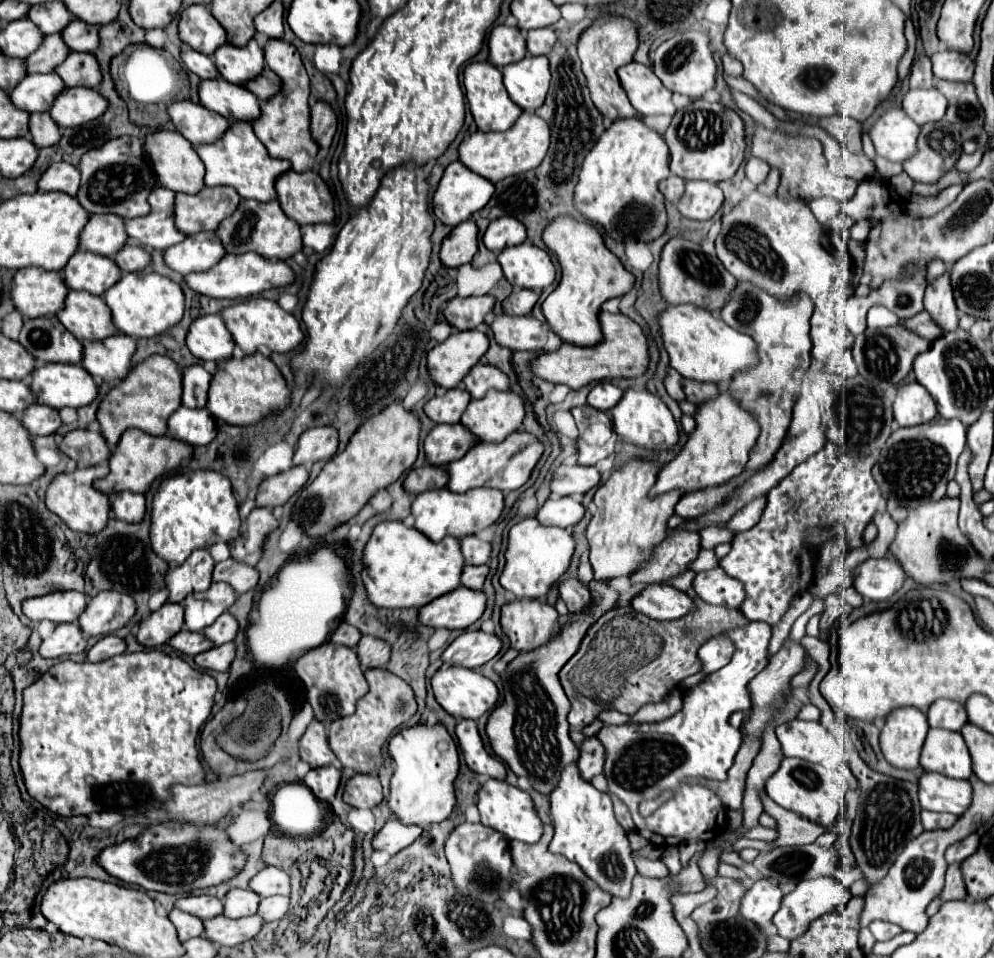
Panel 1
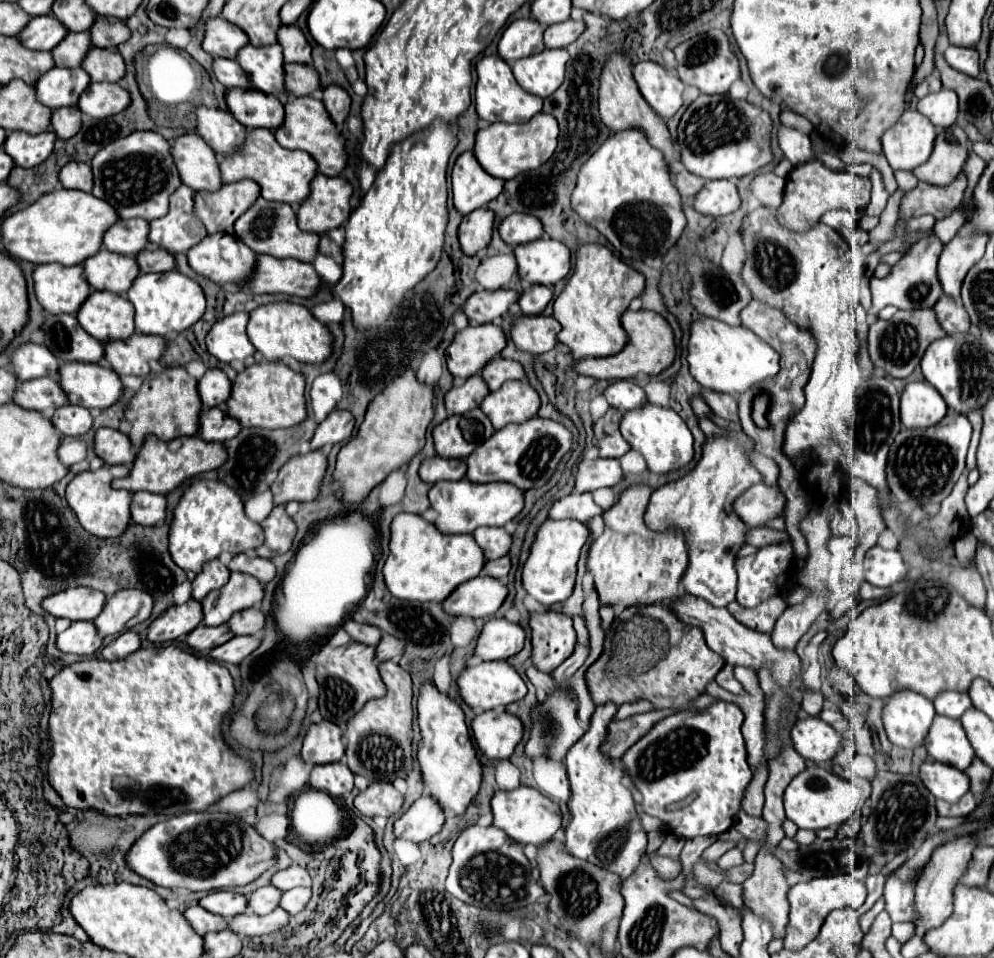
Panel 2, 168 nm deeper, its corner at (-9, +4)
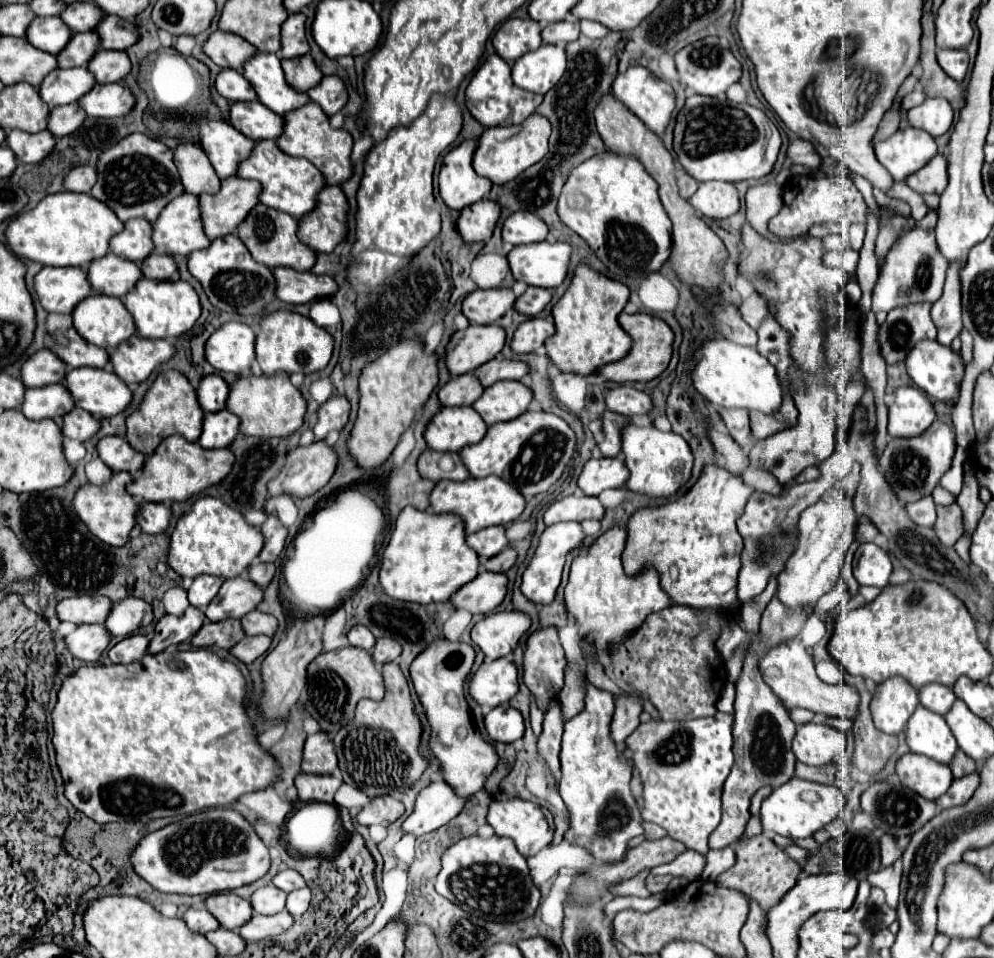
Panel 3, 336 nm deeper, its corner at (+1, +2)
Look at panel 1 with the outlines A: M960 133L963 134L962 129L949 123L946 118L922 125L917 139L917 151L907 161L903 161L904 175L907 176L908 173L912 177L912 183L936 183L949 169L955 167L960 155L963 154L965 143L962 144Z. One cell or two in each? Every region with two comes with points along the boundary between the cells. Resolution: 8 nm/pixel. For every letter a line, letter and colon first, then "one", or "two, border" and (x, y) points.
A: one

